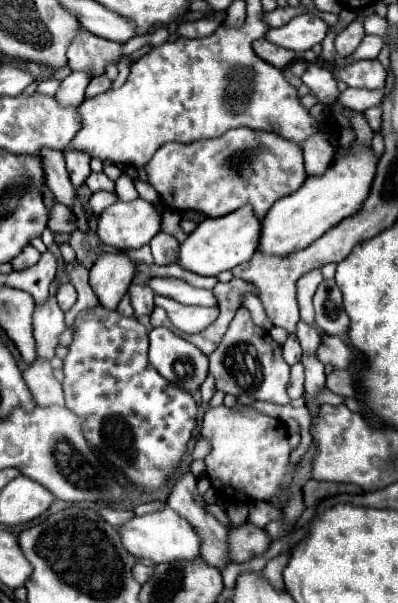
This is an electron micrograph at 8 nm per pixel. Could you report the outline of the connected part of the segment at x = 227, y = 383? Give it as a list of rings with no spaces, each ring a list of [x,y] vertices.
[[[245,307],[235,313],[221,345],[209,355],[209,375],[215,377],[215,387],[223,393],[231,393],[235,397],[249,395],[253,399],[279,405],[289,403],[289,365],[281,357],[281,345],[275,343],[265,329],[253,323],[251,313]]]

